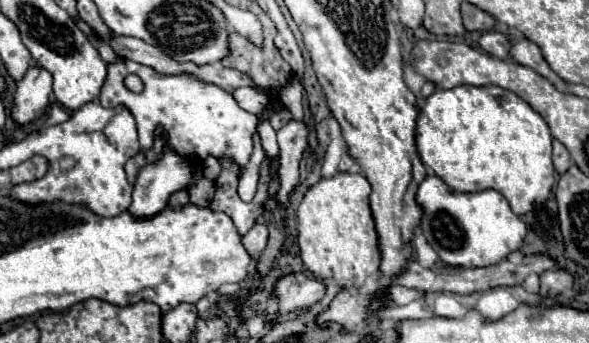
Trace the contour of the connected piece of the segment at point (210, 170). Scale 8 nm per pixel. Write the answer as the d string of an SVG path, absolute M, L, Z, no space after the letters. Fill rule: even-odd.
M209 156L202 161L202 169L205 178L215 181L220 174L221 165L217 158Z

